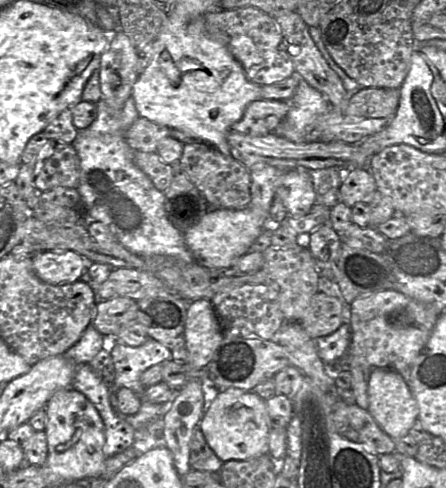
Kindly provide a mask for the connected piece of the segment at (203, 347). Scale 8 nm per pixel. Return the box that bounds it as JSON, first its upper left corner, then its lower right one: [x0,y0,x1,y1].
[184,298,224,369]

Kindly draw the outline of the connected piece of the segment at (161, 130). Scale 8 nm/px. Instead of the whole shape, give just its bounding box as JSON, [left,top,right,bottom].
[126,117,171,152]

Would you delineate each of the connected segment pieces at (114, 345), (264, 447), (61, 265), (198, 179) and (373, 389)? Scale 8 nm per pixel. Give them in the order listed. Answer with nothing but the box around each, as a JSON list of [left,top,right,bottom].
[[109,338,171,412],[198,388,271,462],[31,251,87,285],[179,141,251,210],[368,368,418,438]]

